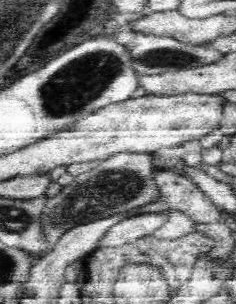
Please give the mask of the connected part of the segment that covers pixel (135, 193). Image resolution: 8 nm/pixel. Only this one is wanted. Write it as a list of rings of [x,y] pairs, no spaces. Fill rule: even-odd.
[[[122,151],[105,157],[92,169],[75,176],[60,193],[52,198],[47,198],[33,229],[41,232],[43,248],[38,252],[24,248],[21,250],[25,252],[33,265],[47,256],[58,245],[62,235],[68,233],[70,229],[98,221],[103,217],[110,217],[151,200],[157,196],[157,189],[153,182],[155,170],[152,154]]]

